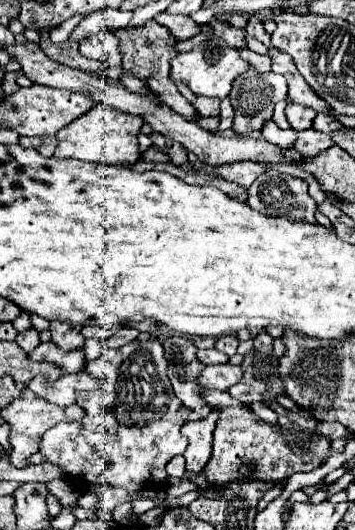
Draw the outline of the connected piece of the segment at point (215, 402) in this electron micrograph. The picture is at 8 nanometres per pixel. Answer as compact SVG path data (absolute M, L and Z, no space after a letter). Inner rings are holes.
M201 389L201 395L211 409L217 409L221 413L215 423L215 431L213 431L213 437L215 437L213 457L205 467L205 477L209 483L219 485L219 483L235 481L239 477L237 469L243 463L253 465L253 477L257 477L261 481L281 481L281 479L291 477L297 471L313 471L329 457L329 441L325 437L321 437L313 443L303 443L309 449L307 455L295 455L283 443L285 435L293 437L287 429L283 429L283 427L275 429L275 427L263 423L253 411L247 411L247 407L239 407L239 403L235 403L235 399L231 399L227 391ZM317 453L319 453L319 459L315 459Z

